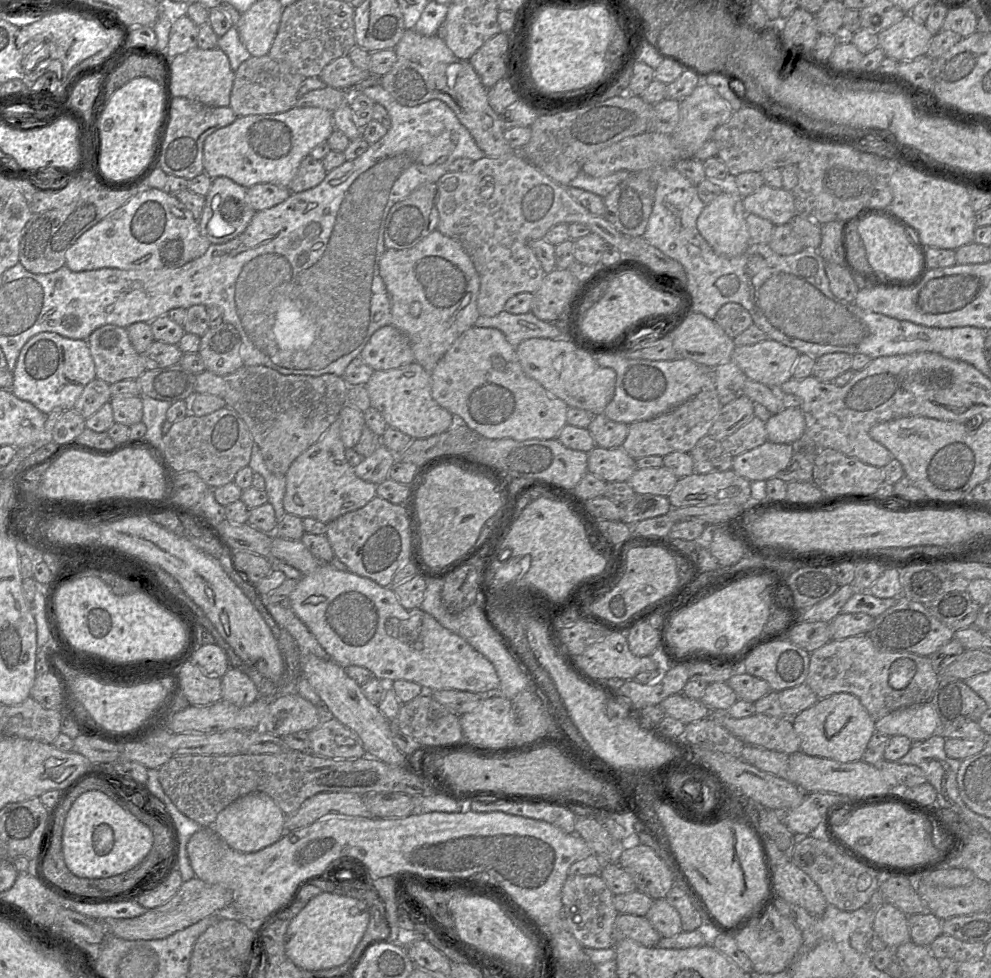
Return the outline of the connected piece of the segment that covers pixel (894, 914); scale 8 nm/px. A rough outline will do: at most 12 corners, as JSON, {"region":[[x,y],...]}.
{"region":[[884,903],[873,931],[888,948],[911,940],[908,916]]}

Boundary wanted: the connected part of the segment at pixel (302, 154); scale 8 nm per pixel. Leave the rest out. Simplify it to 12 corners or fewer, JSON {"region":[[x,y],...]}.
{"region":[[332,112],[237,117],[206,137],[204,173],[289,188]]}

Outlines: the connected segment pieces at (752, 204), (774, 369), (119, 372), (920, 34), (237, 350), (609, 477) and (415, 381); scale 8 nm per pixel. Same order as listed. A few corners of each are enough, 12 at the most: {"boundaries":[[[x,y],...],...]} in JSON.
{"boundaries":[[[762,185],[742,199],[746,213],[774,225],[796,215],[791,191]],[[766,338],[736,346],[731,360],[749,379],[778,390],[800,353]],[[125,328],[88,336],[95,377],[109,385],[146,370]],[[905,14],[878,47],[901,62],[925,56],[933,34]],[[230,323],[209,327],[198,354],[205,370],[242,367],[241,338]],[[596,446],[587,471],[605,482],[626,482],[636,460],[621,447]],[[416,362],[374,371],[364,386],[388,427],[413,440],[453,415]]]}

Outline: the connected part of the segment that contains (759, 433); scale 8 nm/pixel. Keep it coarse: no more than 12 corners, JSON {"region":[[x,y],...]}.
{"region":[[754,416],[720,442],[735,457],[767,440],[765,422]]}

